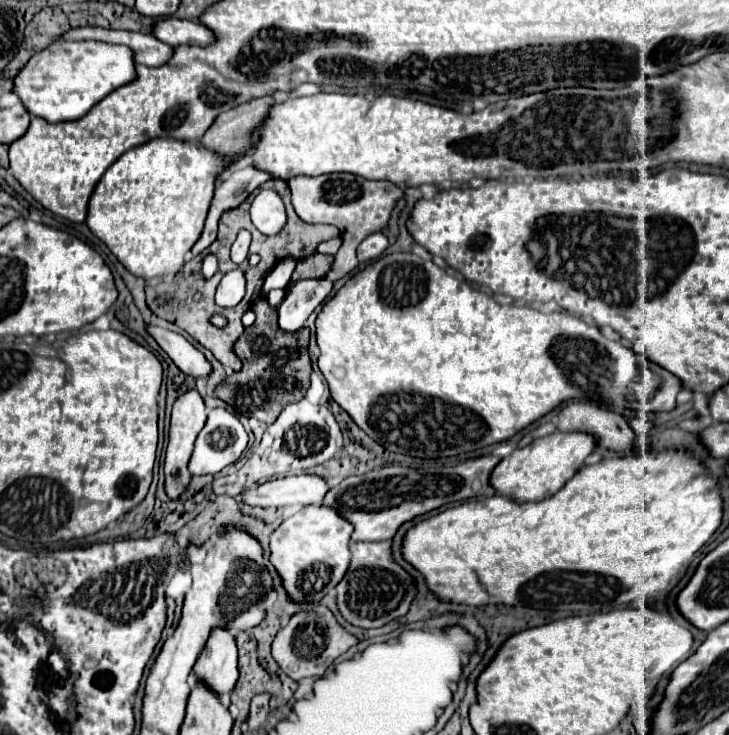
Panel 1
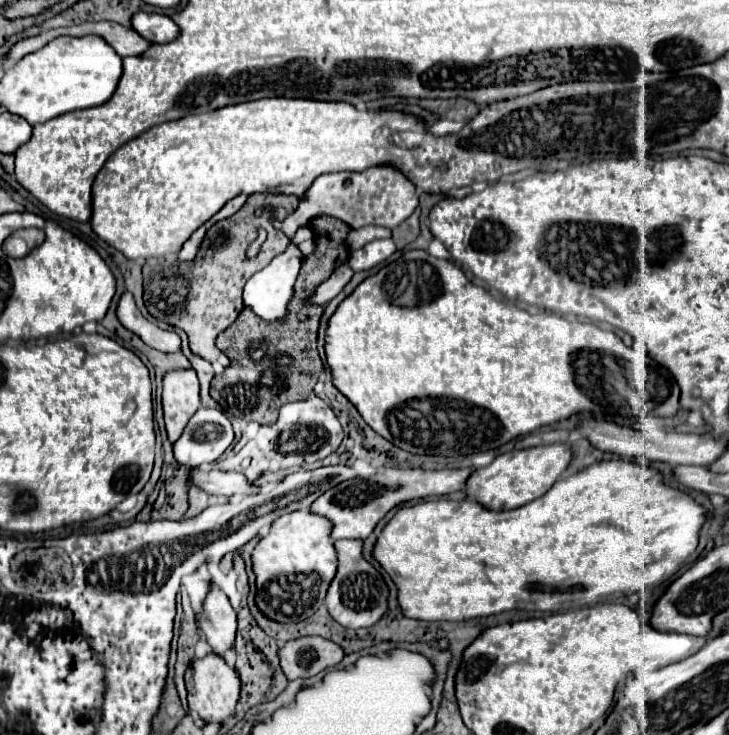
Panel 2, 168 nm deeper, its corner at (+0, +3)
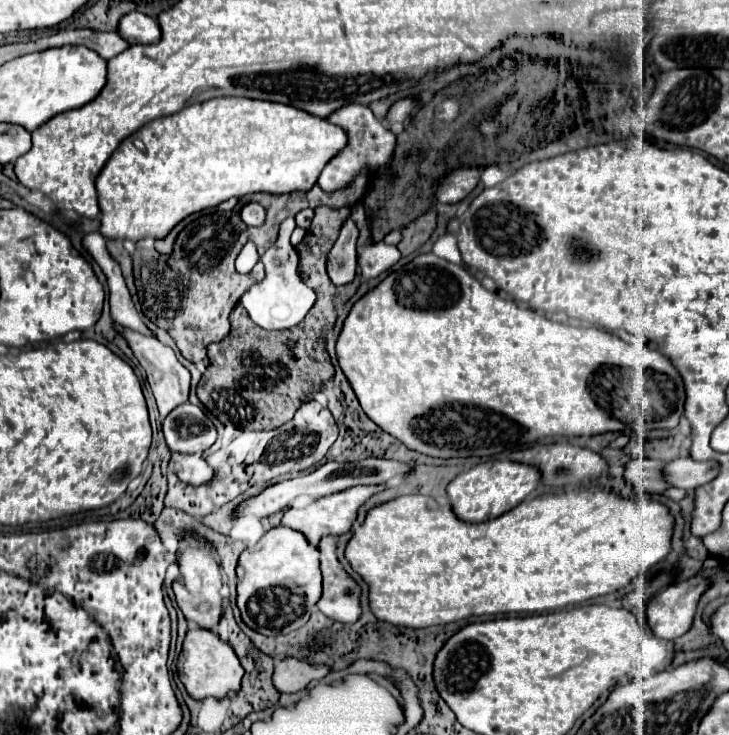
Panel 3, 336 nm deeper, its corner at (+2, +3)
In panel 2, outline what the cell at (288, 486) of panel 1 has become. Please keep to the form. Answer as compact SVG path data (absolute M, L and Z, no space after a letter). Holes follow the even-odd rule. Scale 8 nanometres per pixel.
M190 469L188 481L210 495L230 497L236 493L244 493L244 495L256 493L256 487L250 485L242 473L226 473L226 471L216 471L216 469L212 469L212 471Z

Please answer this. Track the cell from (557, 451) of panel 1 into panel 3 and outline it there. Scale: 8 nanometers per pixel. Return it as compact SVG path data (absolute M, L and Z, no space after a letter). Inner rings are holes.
M486 461L470 471L460 473L450 485L448 485L448 497L452 501L454 513L458 513L460 519L466 519L470 523L480 523L486 519L496 519L498 515L504 515L506 511L514 509L520 501L532 495L540 483L540 471L534 465L528 463L516 463L516 461Z

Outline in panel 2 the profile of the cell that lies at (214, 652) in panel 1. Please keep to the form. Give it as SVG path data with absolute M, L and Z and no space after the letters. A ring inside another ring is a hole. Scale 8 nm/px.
M210 581L210 589L198 613L198 629L208 637L212 651L224 655L236 637L236 611L232 609L226 593Z

